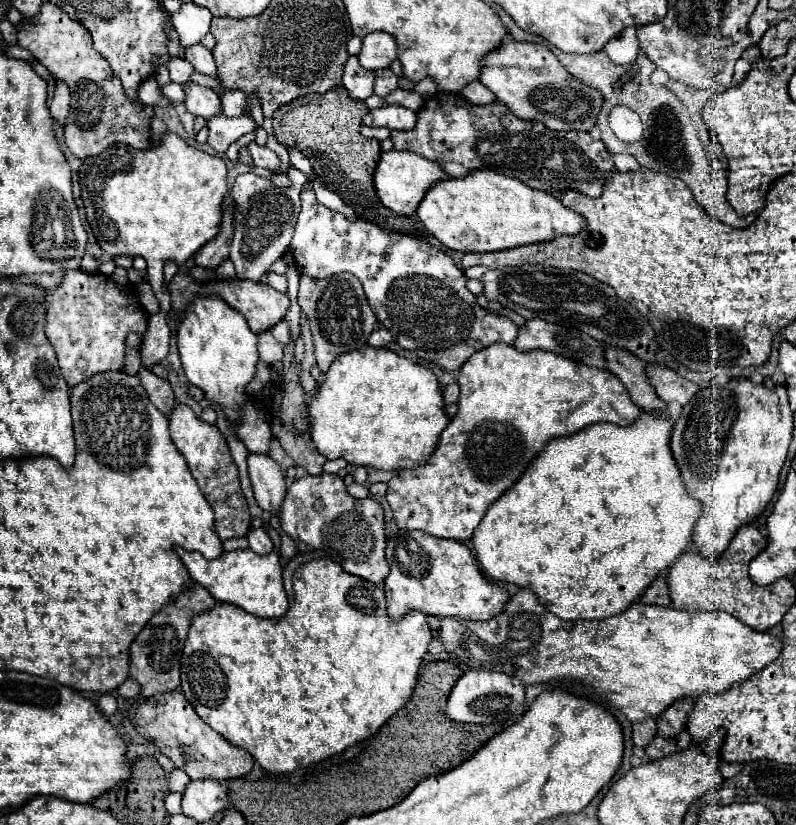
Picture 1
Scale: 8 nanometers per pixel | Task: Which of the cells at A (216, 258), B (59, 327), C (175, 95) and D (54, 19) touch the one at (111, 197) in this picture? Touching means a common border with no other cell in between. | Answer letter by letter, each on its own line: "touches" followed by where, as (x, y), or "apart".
A: touches (214, 237)
B: touches (146, 329)
C: apart
D: touches (122, 143)

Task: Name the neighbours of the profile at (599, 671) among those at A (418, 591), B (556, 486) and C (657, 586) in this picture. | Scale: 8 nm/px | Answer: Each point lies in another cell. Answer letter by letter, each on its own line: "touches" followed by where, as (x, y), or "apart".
A: touches (478, 621)
B: touches (574, 619)
C: touches (653, 604)

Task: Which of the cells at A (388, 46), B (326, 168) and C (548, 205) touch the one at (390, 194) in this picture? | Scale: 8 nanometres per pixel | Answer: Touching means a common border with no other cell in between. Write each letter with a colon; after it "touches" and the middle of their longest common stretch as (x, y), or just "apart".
A: apart
B: touches (379, 196)
C: touches (428, 191)

